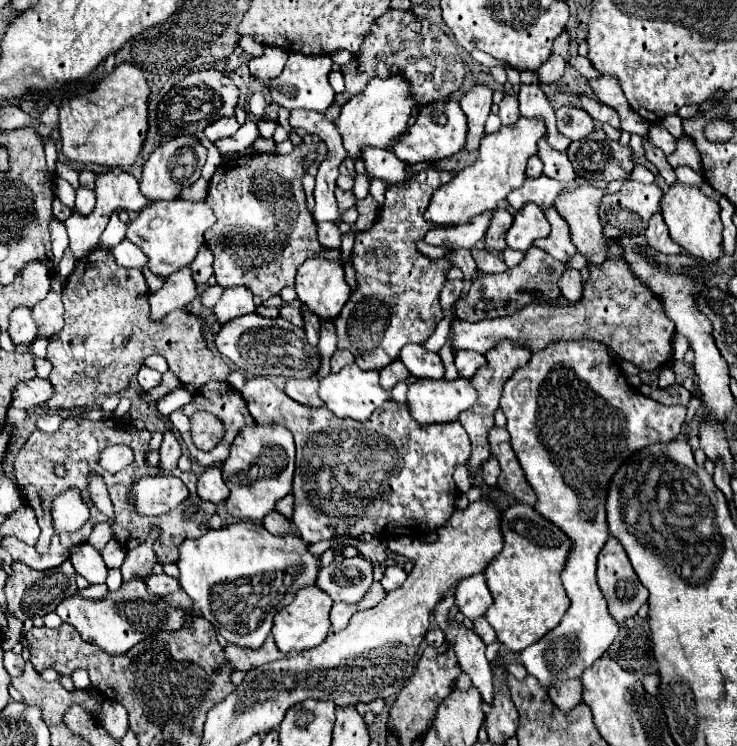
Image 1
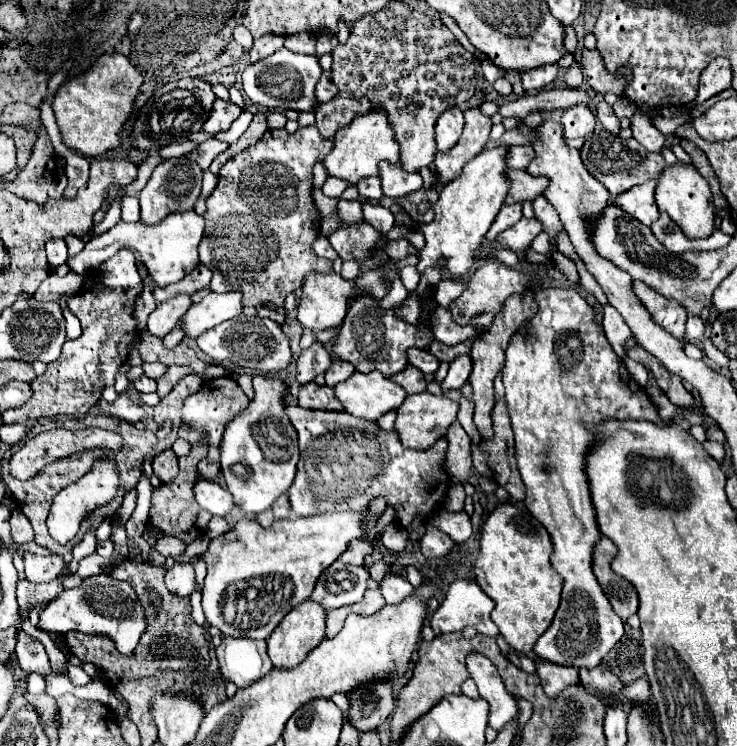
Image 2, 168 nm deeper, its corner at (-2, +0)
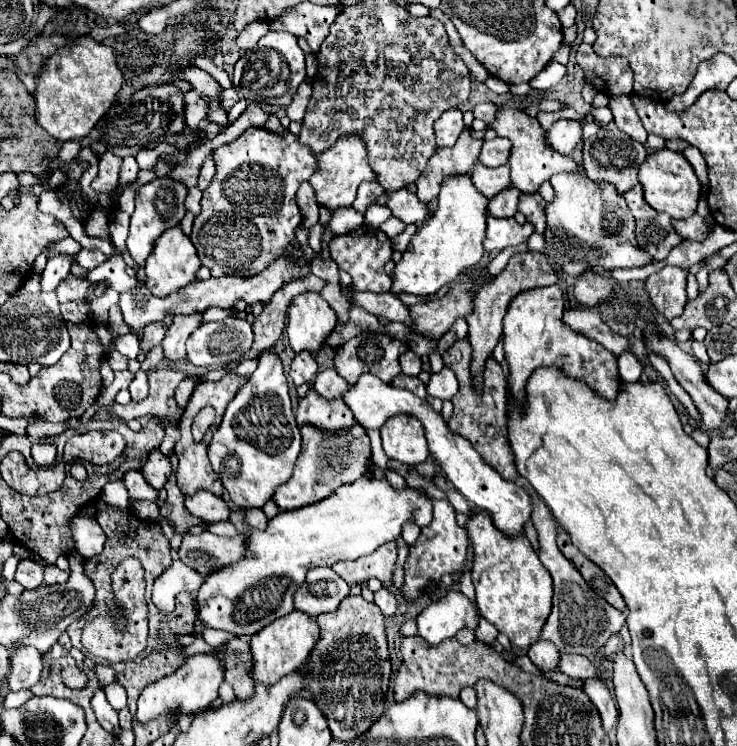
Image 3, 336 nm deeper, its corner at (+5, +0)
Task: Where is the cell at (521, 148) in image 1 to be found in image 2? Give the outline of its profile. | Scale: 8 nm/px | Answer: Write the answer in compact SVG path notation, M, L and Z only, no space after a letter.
M502 146L494 150L482 150L462 168L462 174L458 178L454 178L440 190L440 198L434 204L434 220L420 226L426 238L424 248L418 252L416 268L420 274L426 268L434 268L436 264L440 264L440 270L450 274L450 278L462 278L472 268L482 248L484 236L490 230L490 224L494 222L508 194L510 184L504 172L506 150Z

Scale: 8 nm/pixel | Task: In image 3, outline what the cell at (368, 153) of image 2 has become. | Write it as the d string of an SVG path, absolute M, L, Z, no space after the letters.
M359 134L339 136L337 142L319 156L317 172L309 178L309 182L315 188L317 202L321 206L331 208L331 210L337 210L339 206L351 206L355 200L359 184L365 180L377 180L377 172L373 172L373 168L369 166L367 146Z

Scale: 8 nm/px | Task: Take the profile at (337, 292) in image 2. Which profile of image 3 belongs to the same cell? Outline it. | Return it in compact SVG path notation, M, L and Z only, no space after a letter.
M301 292L293 298L287 314L289 344L295 352L319 350L335 324L337 314L319 292Z

